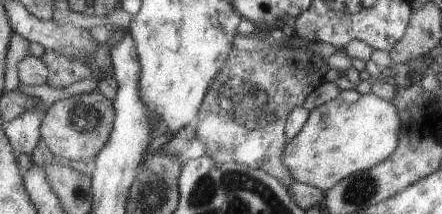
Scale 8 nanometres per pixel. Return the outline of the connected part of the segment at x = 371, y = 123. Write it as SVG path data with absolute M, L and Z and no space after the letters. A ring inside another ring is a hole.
M371 92L362 95L354 103L348 103L343 98L336 98L312 111L304 129L287 143L283 155L284 163L291 169L296 182L319 187L324 193L327 193L347 177L385 162L398 149L402 128L402 112L399 111L399 107L392 100L382 99L382 97Z

